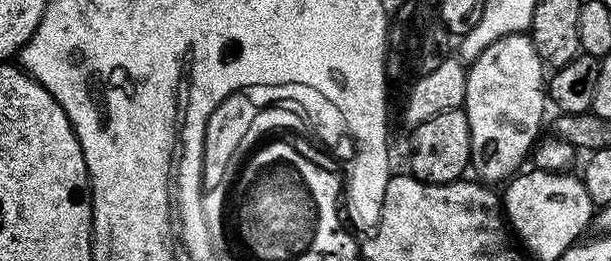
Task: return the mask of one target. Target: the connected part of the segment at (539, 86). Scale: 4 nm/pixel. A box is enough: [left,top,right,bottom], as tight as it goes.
[464,33,548,184]

